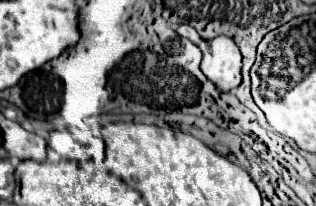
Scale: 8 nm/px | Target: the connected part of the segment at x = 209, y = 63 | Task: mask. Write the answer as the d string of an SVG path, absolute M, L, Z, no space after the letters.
M181 24L177 32L201 48L201 70L221 92L231 92L241 84L241 52L233 40L219 36L205 42L187 24Z

